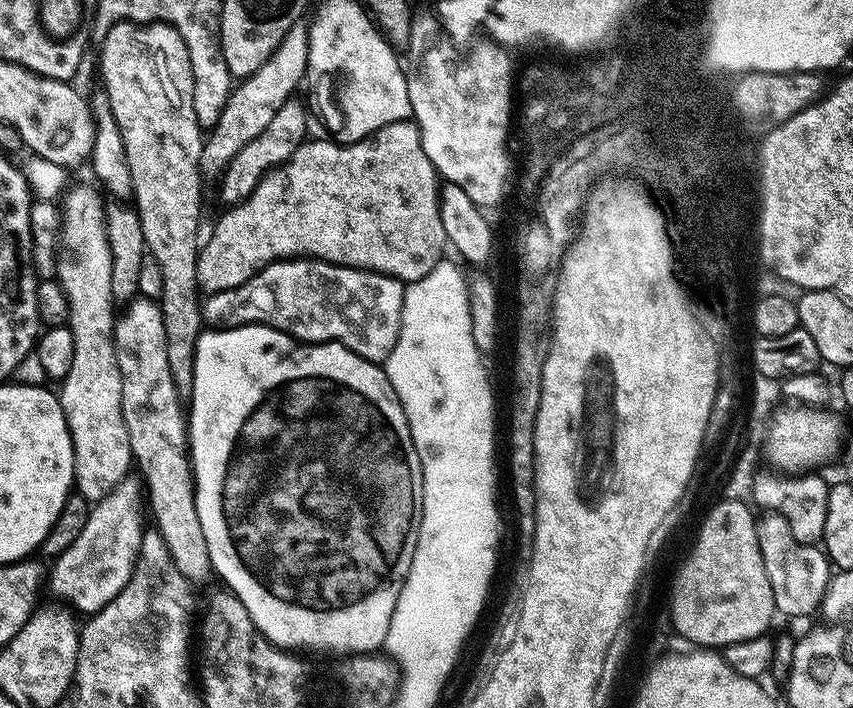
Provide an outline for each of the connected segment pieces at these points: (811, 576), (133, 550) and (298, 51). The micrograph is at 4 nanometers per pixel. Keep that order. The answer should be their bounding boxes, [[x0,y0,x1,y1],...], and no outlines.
[[758,512,832,618],[46,478,146,614],[200,22,308,173]]

